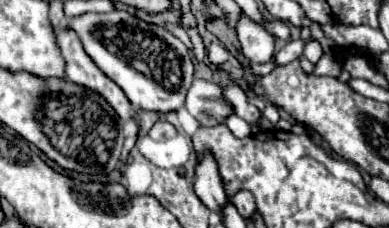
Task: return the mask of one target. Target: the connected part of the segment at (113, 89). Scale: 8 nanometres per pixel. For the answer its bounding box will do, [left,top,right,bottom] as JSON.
[54,27,136,121]

